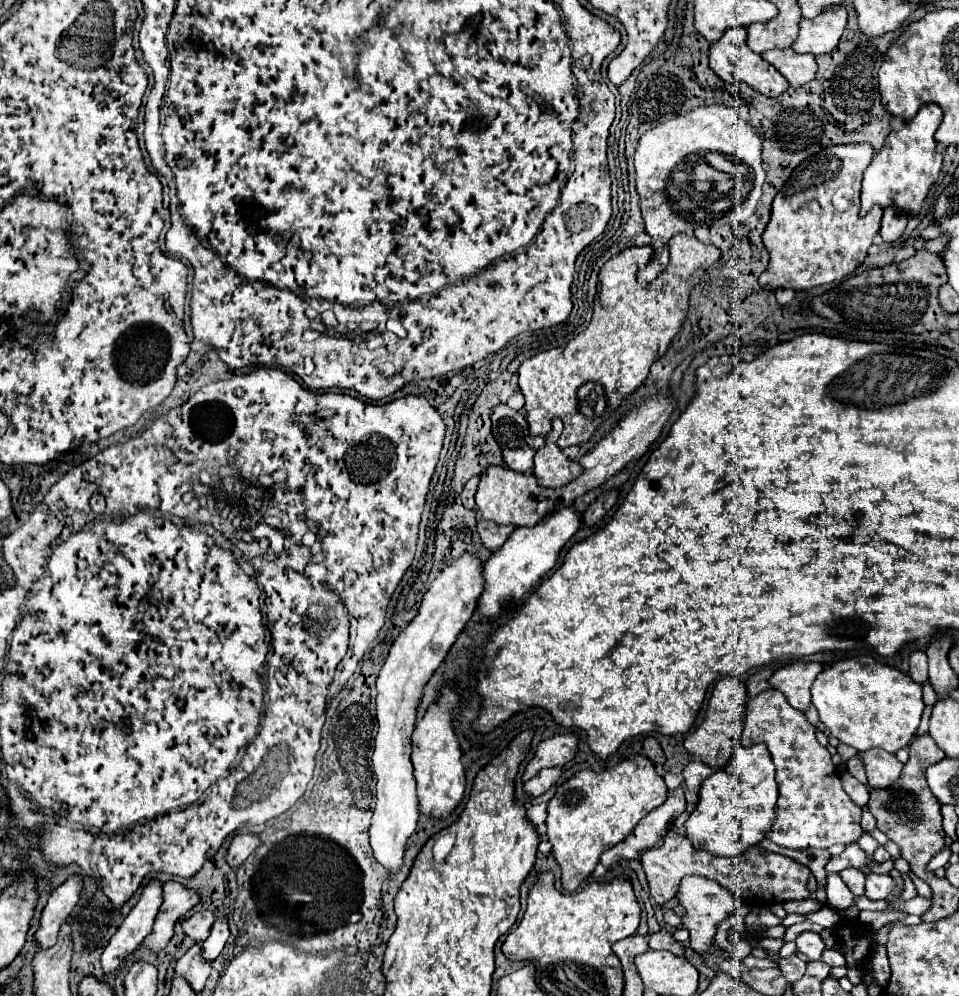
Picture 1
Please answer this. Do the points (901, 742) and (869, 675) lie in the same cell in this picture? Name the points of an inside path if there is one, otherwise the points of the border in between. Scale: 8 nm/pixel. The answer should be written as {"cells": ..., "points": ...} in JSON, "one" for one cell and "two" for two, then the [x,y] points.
{"cells":"one","points":[[892,739],[892,728],[883,711],[879,687]]}

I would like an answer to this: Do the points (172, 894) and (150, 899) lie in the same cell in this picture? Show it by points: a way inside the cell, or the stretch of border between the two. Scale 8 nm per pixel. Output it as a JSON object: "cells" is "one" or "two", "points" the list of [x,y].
{"cells":"two","points":[[142,945],[145,938],[152,934],[155,918],[158,914],[159,906],[162,904],[162,885]]}

